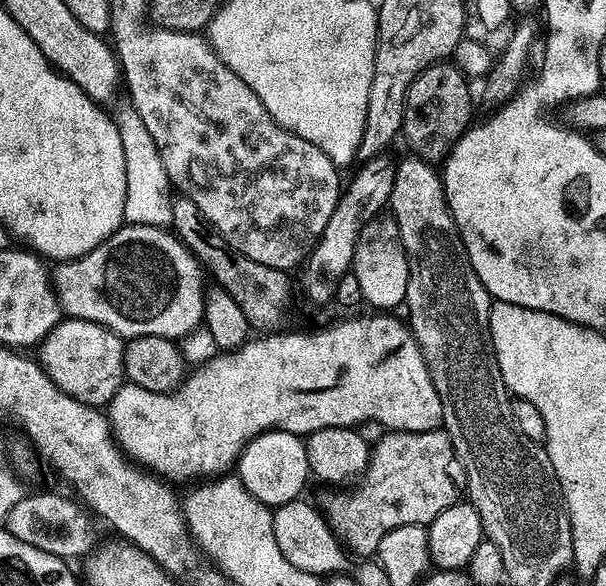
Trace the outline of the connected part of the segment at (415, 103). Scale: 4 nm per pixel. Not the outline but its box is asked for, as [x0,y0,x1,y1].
[400,62,475,162]

